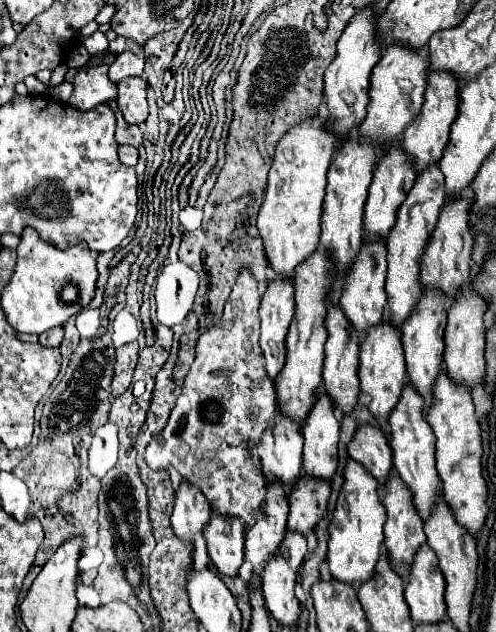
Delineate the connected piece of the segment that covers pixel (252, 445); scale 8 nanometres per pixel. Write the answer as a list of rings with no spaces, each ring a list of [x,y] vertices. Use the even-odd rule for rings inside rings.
[[[241,269],[233,291],[225,303],[223,317],[219,323],[211,325],[195,345],[195,361],[185,377],[183,393],[177,399],[175,409],[171,411],[169,423],[159,433],[145,451],[145,461],[153,469],[175,467],[183,479],[197,485],[211,507],[219,515],[241,517],[243,525],[253,525],[253,511],[259,511],[265,501],[265,479],[261,475],[261,459],[257,447],[261,441],[261,431],[275,415],[275,385],[267,377],[263,353],[259,347],[259,291],[257,281],[249,269]]]

